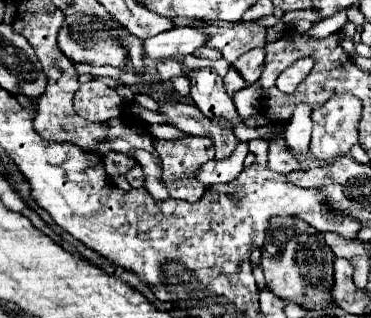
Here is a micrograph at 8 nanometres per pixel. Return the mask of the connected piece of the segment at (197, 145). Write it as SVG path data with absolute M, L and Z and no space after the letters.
M187 136L175 142L165 142L159 140L155 144L155 150L161 158L161 166L163 166L163 182L171 194L171 198L177 200L187 200L187 202L197 202L199 198L203 198L203 194L207 192L207 186L203 186L197 178L195 178L195 170L199 170L199 166L203 166L203 162L213 160L215 156L215 148L213 148L213 140L209 136Z

